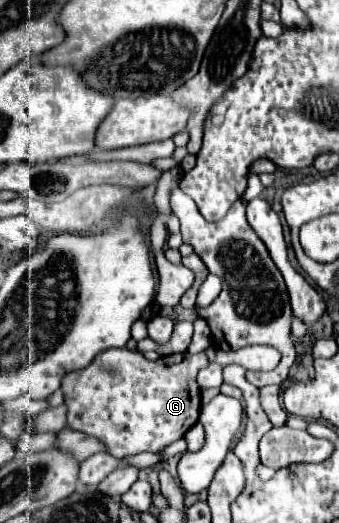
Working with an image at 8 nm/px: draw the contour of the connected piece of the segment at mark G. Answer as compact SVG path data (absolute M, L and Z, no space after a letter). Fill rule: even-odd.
M108 349L106 353L98 353L98 357L94 357L92 365L90 367L84 367L84 369L78 369L78 371L70 371L62 377L62 393L64 393L64 405L68 409L68 421L66 425L74 431L80 431L80 433L86 433L90 437L96 437L100 443L104 443L106 447L106 453L112 455L112 457L130 457L130 455L136 455L136 453L142 453L142 451L152 451L152 453L158 453L162 447L170 445L172 441L180 439L186 435L186 431L198 421L198 415L200 415L200 389L198 389L198 383L196 383L196 373L208 365L208 357L206 353L196 353L196 355L190 355L190 353L176 353L176 355L166 355L166 357L160 357L158 361L148 361L142 353L132 353L130 349Z

